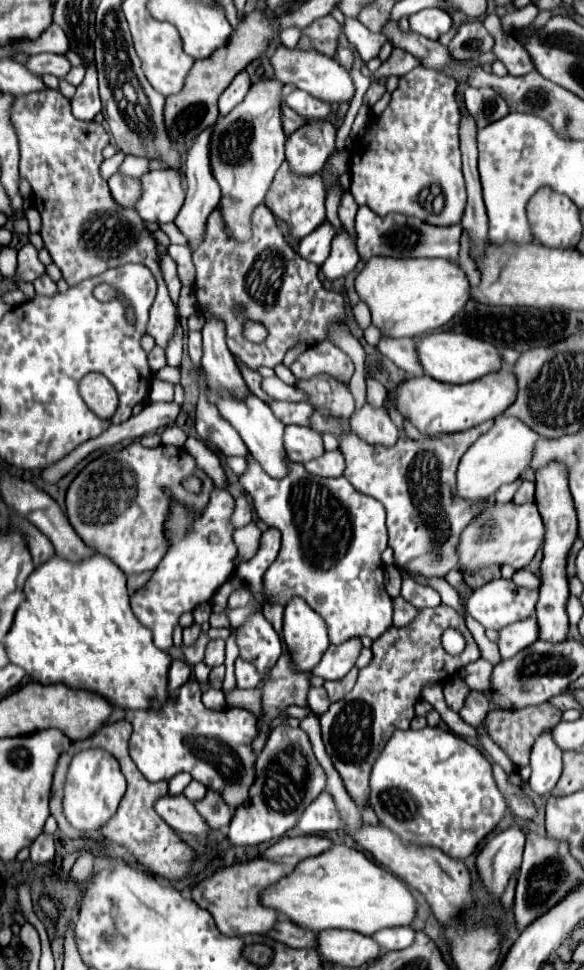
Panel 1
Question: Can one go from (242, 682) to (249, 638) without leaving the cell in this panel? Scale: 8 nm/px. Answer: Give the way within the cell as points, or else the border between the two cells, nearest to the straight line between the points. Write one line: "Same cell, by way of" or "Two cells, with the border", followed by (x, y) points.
Two cells, with the border (239, 657), (241, 658), (241, 660), (245, 660), (246, 663), (252, 664), (254, 666), (254, 669), (258, 672), (258, 677), (262, 679), (263, 682)

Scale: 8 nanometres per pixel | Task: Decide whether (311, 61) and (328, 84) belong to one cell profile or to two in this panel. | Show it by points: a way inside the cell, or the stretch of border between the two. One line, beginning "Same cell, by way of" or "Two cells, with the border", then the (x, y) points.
Same cell, by way of (311, 76), (326, 84)

